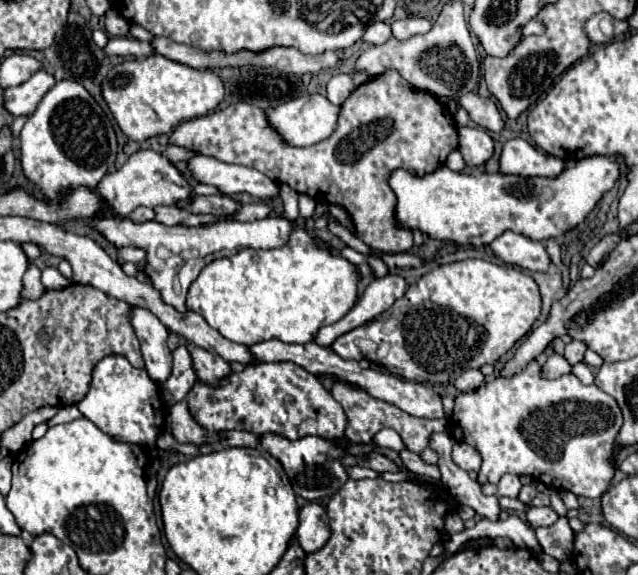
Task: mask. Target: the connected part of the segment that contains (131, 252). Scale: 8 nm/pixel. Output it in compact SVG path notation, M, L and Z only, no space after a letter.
M126 246L126 248L120 248L118 252L118 262L132 262L132 264L138 264L140 260L146 258L146 250L144 248L138 248L138 246Z

